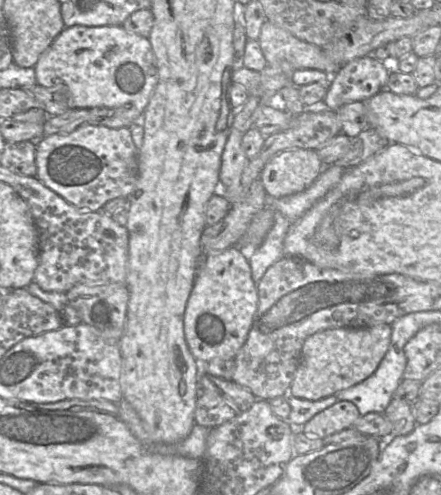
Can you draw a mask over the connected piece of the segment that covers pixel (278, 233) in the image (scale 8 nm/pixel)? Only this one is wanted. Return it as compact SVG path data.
M276 213L275 221L264 241L254 252L248 254L252 278L256 284L262 279L267 269L286 256L284 239L291 222L281 213Z

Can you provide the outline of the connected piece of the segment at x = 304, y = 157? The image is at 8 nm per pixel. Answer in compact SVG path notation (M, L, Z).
M288 149L274 156L259 178L267 194L277 199L305 190L323 169L317 150Z

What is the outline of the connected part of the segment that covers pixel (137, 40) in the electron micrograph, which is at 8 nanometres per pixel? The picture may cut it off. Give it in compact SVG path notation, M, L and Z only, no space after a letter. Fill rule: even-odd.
M74 25L71 27L65 27L61 33L53 40L50 46L40 55L36 65L34 66L36 82L48 89L66 89L70 93L69 108L79 109L79 108L118 108L123 107L125 110L122 111L123 116L127 118L132 123L141 122L142 114L149 102L149 99L153 93L153 90L157 84L157 67L155 56L147 37L137 35L126 31L122 26L82 26Z

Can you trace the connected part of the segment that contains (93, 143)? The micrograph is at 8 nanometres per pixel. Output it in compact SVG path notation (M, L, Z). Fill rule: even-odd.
M84 123L69 134L43 136L33 142L36 144L36 177L81 212L99 211L109 200L127 198L135 189L139 174L138 149L129 127L110 128Z

